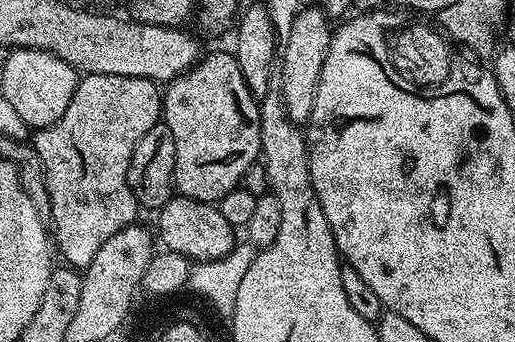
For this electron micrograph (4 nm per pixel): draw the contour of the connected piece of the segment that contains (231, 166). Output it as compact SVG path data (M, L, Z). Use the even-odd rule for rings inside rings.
M230 50L215 51L204 58L194 69L185 75L179 75L166 84L161 95L161 119L169 125L173 133L173 145L177 145L175 158L175 186L178 194L215 203L229 189L240 186L244 175L251 166L257 163L261 155L263 138L259 124L260 100L245 85L245 77L241 77L241 65Z

